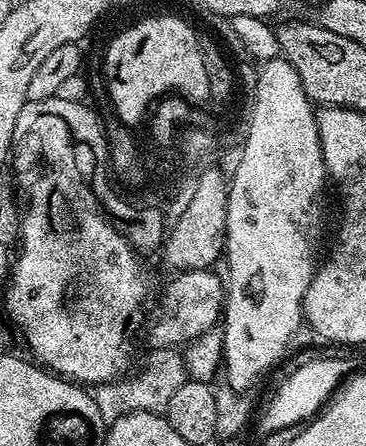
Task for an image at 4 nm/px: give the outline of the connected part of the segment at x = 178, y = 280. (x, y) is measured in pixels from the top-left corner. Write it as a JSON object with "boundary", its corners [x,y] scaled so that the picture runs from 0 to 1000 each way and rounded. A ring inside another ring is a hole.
{"boundary":[[[582,603],[503,605],[475,619],[454,650],[454,670],[434,682],[432,706],[410,731],[413,778],[486,780],[530,767],[598,729],[612,704],[612,632],[585,612]]]}

